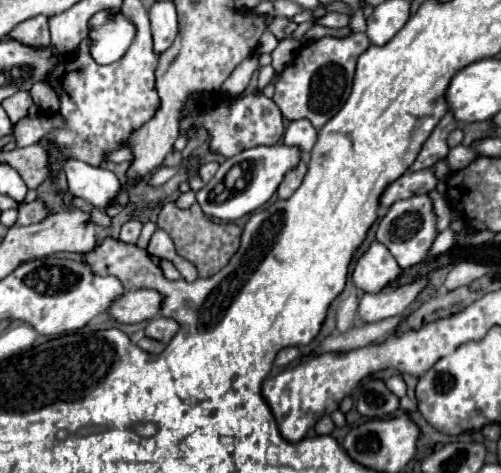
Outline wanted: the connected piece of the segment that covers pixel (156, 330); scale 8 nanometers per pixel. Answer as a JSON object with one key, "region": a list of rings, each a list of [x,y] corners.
{"region":[[[156,316],[152,318],[148,324],[146,324],[146,336],[148,338],[154,338],[154,340],[160,340],[164,344],[168,344],[172,340],[172,336],[178,332],[178,322],[172,320],[172,318],[164,318],[164,316]]]}

